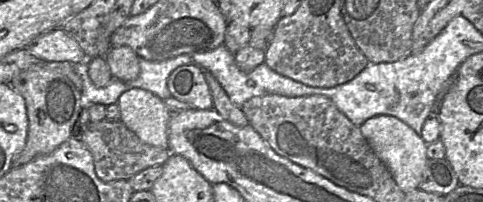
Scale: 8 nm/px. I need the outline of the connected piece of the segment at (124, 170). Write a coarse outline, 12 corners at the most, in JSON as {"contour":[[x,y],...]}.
{"contour":[[120,119],[89,122],[80,140],[103,182],[163,165],[144,143]]}

